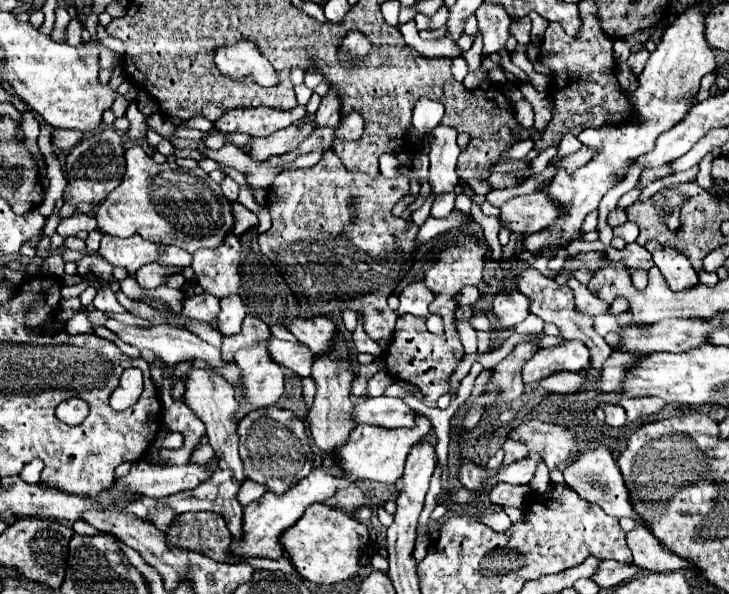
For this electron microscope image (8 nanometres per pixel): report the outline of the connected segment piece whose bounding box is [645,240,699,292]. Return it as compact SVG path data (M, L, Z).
M653 240L647 242L645 248L651 252L651 256L655 260L655 266L661 270L667 286L673 292L687 290L687 288L691 288L699 282L697 272L693 270L689 260L681 252L677 252L673 248L667 248L667 246L661 246Z

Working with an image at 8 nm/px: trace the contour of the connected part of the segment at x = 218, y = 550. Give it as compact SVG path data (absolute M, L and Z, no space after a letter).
M185 512L165 532L169 544L199 552L217 562L229 560L231 534L225 520L215 512Z

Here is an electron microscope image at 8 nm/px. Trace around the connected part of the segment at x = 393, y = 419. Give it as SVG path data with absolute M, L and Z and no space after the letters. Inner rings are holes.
M367 398L355 406L359 424L375 424L383 428L411 428L413 410L399 398Z

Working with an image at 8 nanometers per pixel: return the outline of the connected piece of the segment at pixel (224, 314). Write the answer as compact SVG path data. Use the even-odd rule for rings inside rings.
M229 296L229 298L221 300L221 312L217 316L219 316L217 330L221 332L221 336L233 336L233 334L241 332L241 322L247 316L247 312L245 312L245 306L239 296Z

